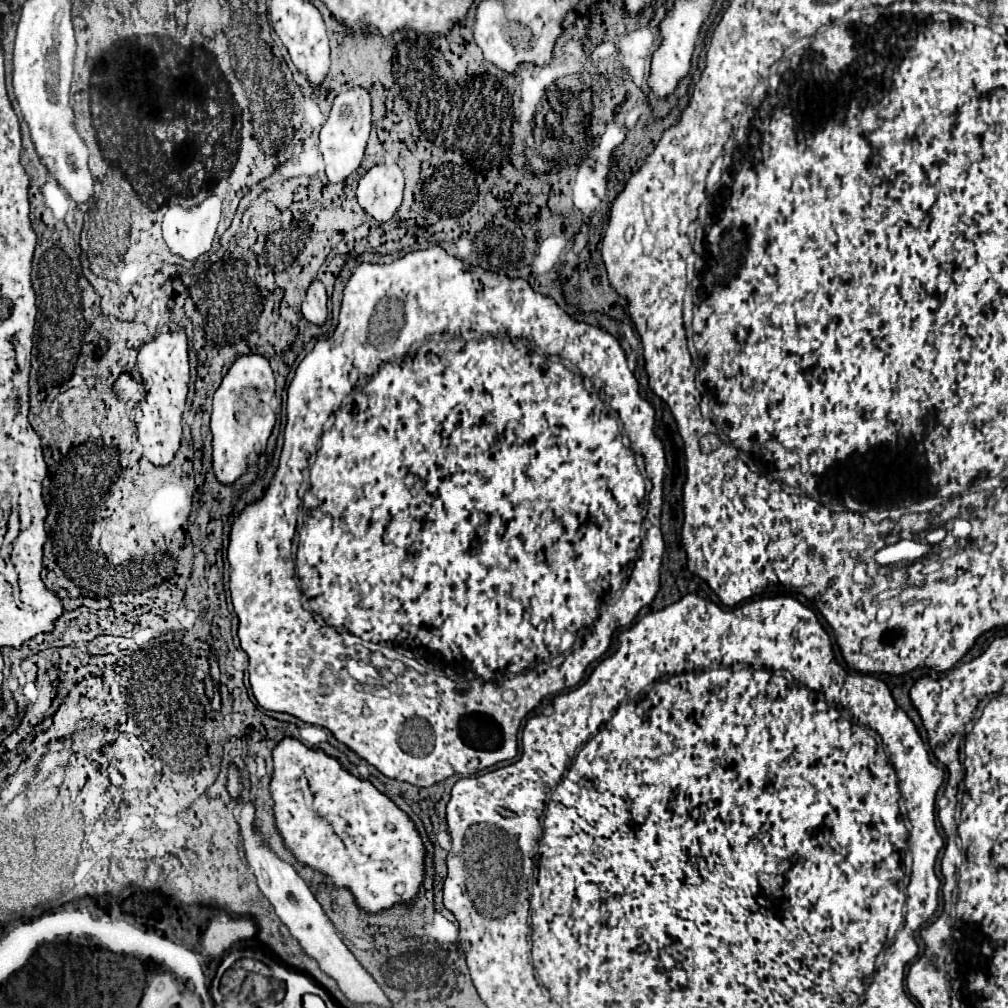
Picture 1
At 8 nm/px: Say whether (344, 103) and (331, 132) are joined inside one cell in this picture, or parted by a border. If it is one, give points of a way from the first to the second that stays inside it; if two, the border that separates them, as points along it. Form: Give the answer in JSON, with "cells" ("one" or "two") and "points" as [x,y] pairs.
{"cells":"one","points":[[344,118]]}

